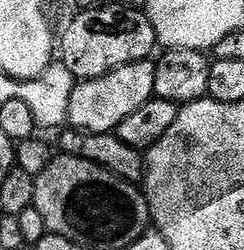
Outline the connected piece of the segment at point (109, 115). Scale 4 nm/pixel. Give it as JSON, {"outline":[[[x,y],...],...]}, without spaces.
{"outline":[[[147,59],[120,67],[108,75],[91,81],[78,81],[68,103],[68,125],[81,133],[114,133],[132,111],[140,111],[144,103],[155,100],[155,62]]]}

